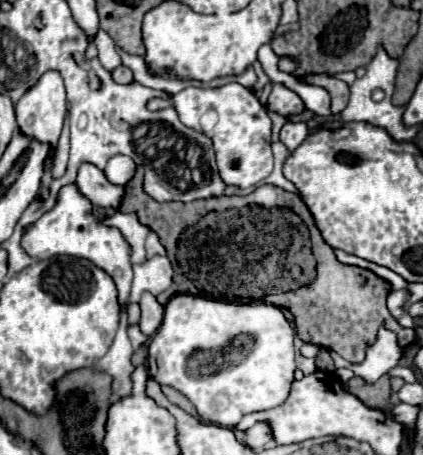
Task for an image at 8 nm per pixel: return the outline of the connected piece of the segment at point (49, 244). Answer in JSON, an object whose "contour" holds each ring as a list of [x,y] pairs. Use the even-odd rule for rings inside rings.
{"contour":[[[65,186],[61,188],[61,196],[57,206],[41,216],[39,222],[27,228],[23,240],[23,248],[27,250],[29,256],[37,258],[51,258],[51,256],[79,256],[91,260],[95,266],[103,268],[113,282],[117,284],[119,290],[119,306],[125,308],[129,304],[129,290],[133,282],[133,270],[131,270],[131,246],[125,242],[121,232],[117,228],[107,228],[95,216],[91,214],[91,202],[77,190],[77,186]]]}

